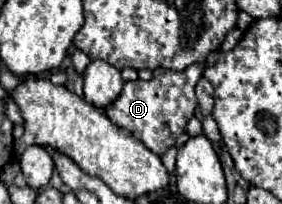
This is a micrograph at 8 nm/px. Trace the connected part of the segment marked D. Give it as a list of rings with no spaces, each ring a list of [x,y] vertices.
[[[203,63],[191,65],[183,73],[155,69],[151,81],[129,81],[125,83],[125,89],[119,95],[119,99],[105,109],[105,115],[115,125],[133,133],[133,137],[137,137],[149,151],[163,155],[169,147],[175,145],[177,137],[185,131],[187,121],[197,109],[195,85],[203,75],[203,69]]]

